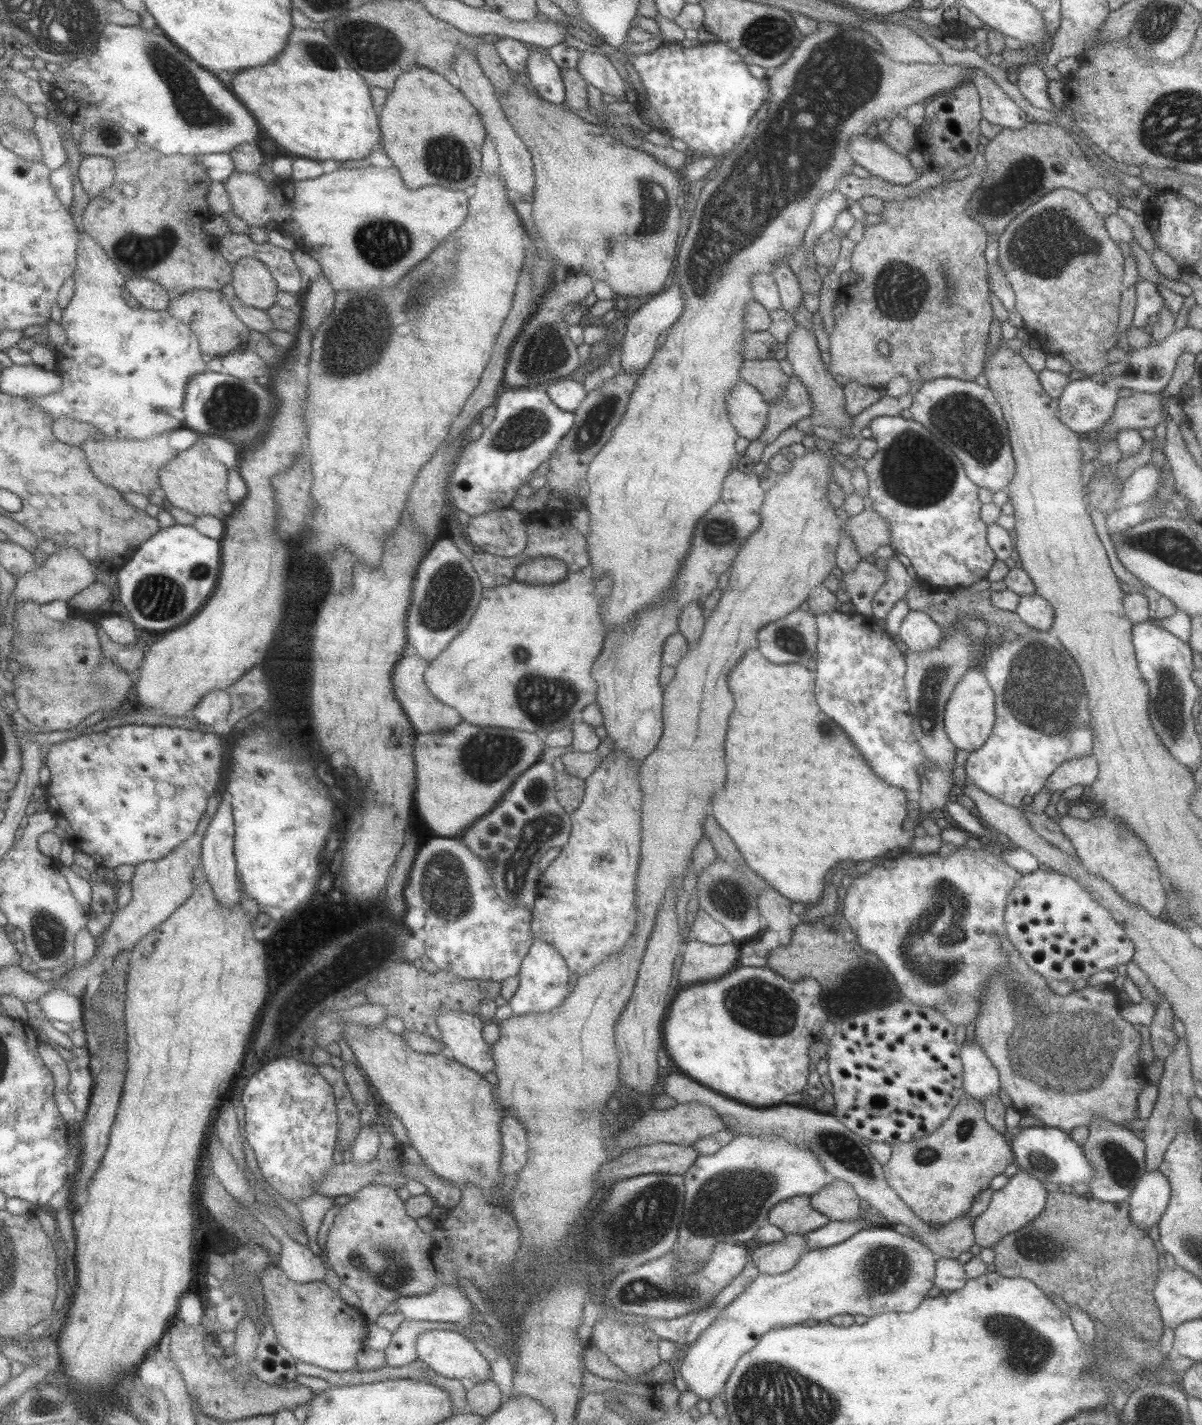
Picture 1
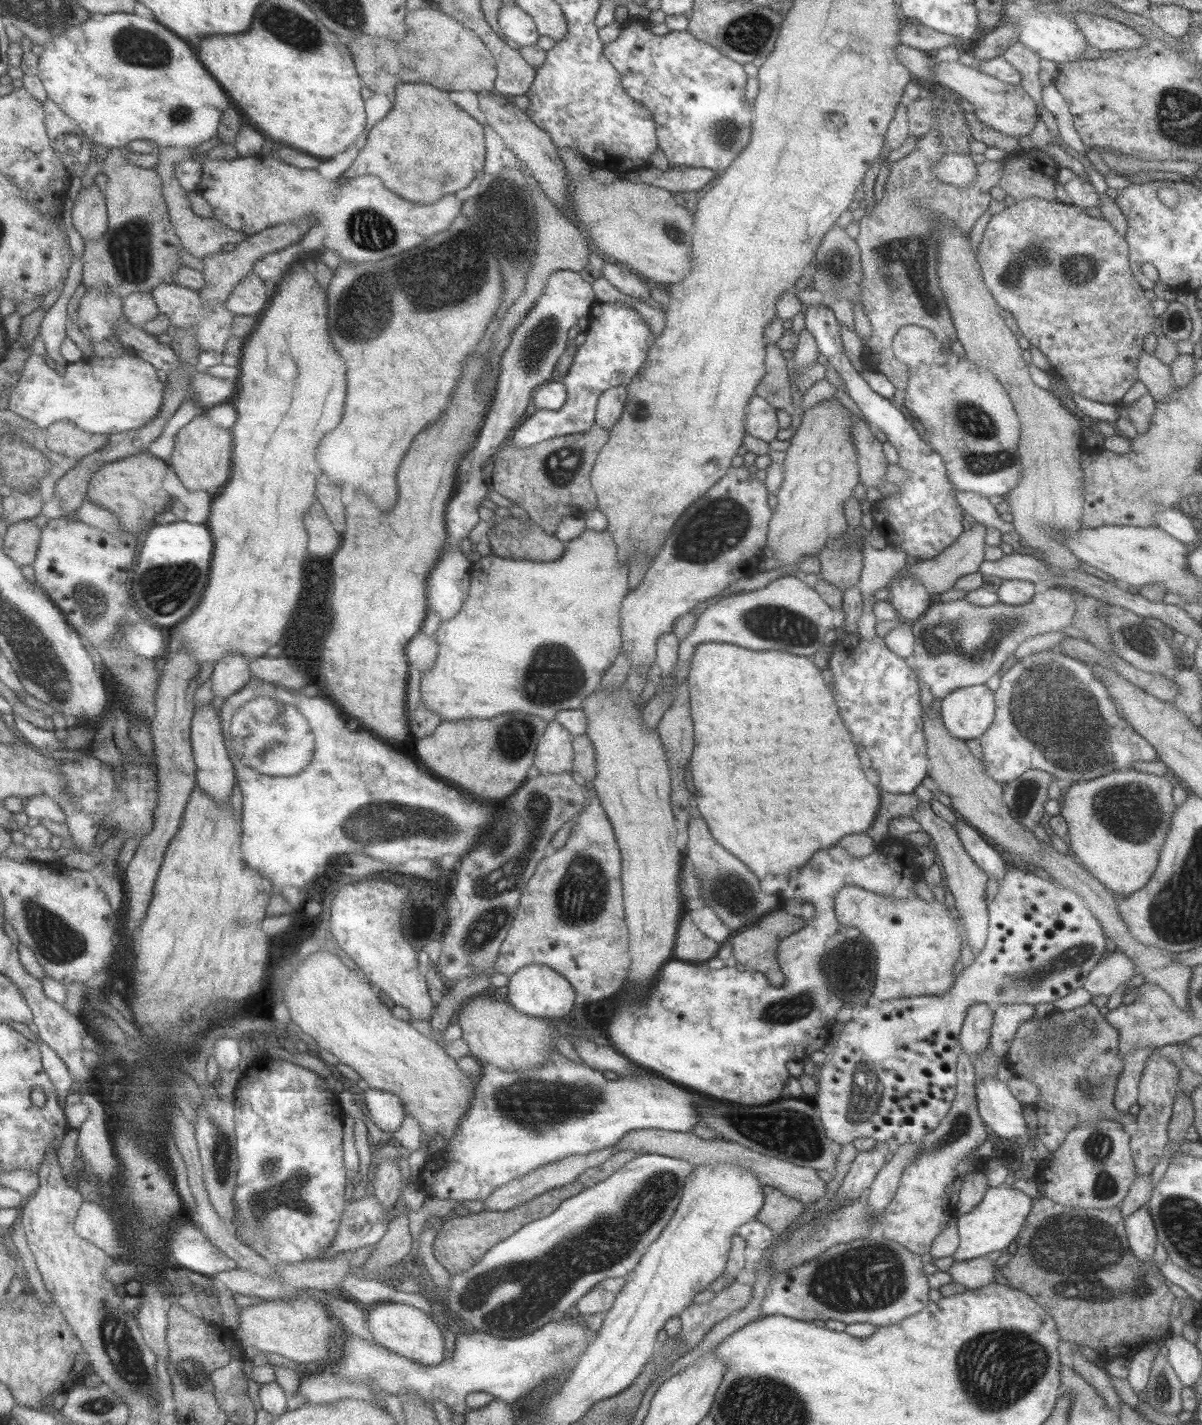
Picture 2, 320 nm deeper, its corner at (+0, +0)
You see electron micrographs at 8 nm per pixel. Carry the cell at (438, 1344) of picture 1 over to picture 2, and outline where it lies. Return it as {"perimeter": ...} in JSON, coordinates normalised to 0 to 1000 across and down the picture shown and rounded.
{"perimeter":[[[324,913],[312,914],[304,920],[304,931],[313,943],[353,958],[361,958],[369,954],[369,937],[365,928],[357,922],[339,915]]]}

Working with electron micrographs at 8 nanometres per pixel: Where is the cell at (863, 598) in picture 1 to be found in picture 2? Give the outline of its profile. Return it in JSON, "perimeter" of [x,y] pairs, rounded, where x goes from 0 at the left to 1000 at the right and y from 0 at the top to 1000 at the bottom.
{"perimeter":[[[809,368],[806,372],[801,372],[798,375],[798,378],[795,378],[785,387],[773,392],[773,393],[764,393],[763,395],[757,397],[753,396],[751,399],[746,401],[740,408],[735,411],[739,414],[740,410],[748,404],[758,404],[761,405],[767,411],[768,413],[775,418],[780,419],[785,415],[792,413],[793,409],[796,406],[813,401],[814,396],[817,396],[819,393],[819,377],[820,371],[816,368]]]}

